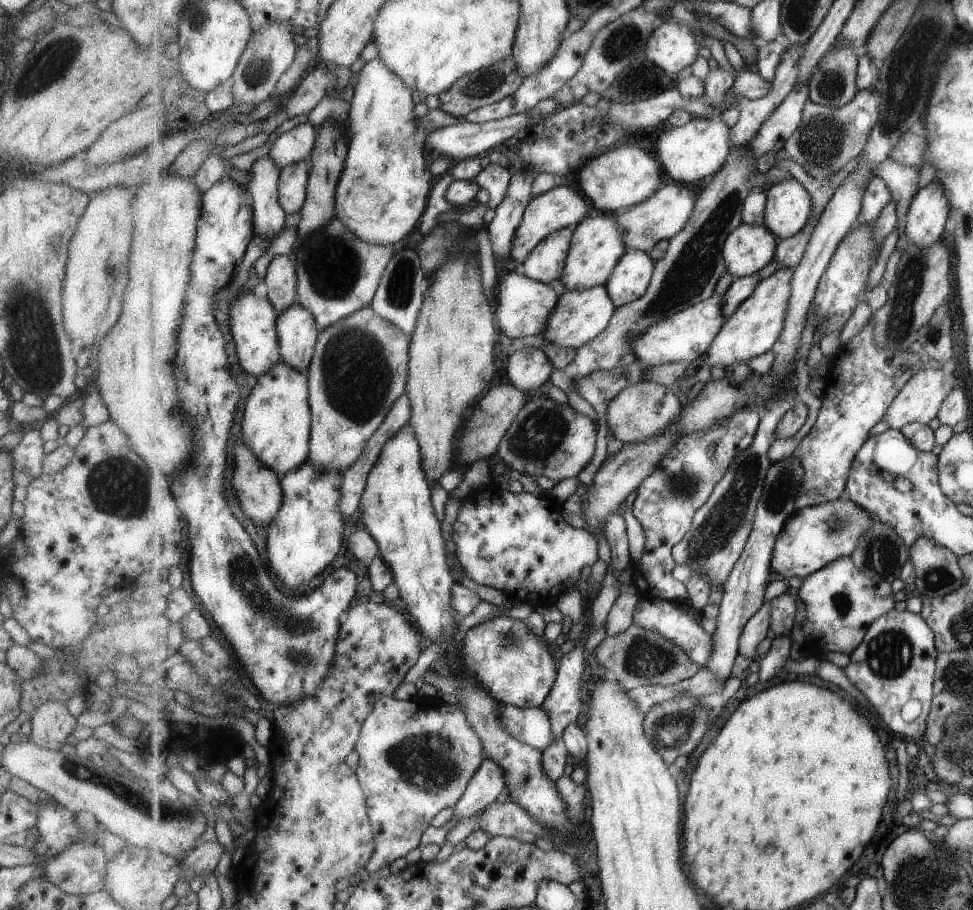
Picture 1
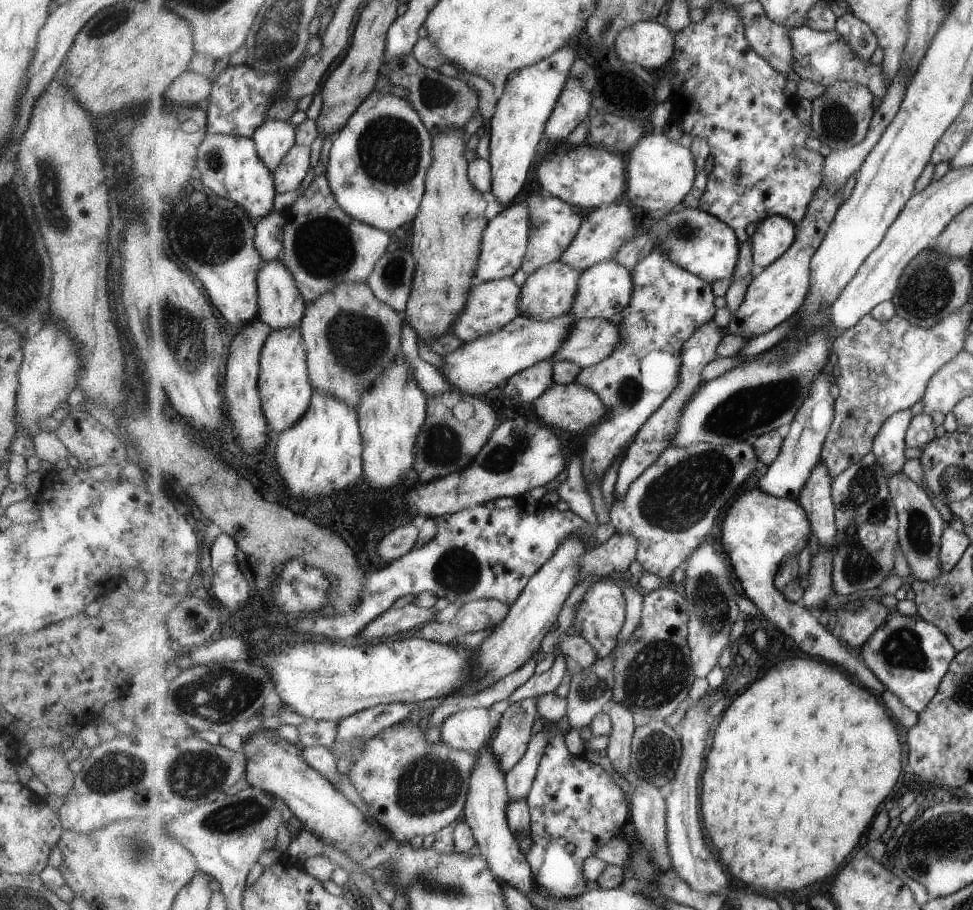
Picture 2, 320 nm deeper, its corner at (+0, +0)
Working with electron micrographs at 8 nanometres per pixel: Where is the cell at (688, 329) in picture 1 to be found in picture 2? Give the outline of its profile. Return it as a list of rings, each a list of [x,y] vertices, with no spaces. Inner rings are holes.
[[[580,319],[551,362],[575,362],[581,369],[596,366],[611,357],[619,340],[619,325],[611,324],[607,319]]]

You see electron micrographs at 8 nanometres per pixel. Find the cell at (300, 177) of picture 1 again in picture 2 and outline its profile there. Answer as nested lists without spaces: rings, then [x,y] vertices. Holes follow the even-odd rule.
[[[296,145],[274,172],[277,193],[297,190],[311,170],[311,146]]]

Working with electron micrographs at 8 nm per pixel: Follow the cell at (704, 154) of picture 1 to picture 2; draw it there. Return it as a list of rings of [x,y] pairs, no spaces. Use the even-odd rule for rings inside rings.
[[[665,133],[645,136],[629,154],[627,194],[633,206],[644,209],[646,214],[663,214],[674,211],[689,197],[697,178],[697,160],[691,148],[669,140]]]

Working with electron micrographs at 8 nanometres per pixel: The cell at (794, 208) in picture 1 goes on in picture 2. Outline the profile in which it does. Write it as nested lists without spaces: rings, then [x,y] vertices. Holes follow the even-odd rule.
[[[775,214],[763,222],[751,224],[749,233],[754,242],[754,262],[764,270],[774,264],[791,246],[797,238],[797,224],[787,218]]]

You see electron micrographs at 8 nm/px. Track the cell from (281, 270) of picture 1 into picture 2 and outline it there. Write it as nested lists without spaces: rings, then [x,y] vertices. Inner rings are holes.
[[[277,210],[257,221],[255,247],[262,255],[264,263],[262,268],[281,256],[284,248],[283,232],[287,222],[286,213]]]

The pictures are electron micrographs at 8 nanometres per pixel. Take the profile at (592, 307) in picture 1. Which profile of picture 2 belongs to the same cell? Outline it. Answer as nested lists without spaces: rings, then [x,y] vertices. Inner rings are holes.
[[[573,312],[543,322],[521,314],[500,332],[487,334],[475,342],[464,343],[454,352],[446,354],[440,372],[464,397],[489,394],[493,388],[506,385],[515,374],[534,366],[537,362],[552,361],[553,356],[569,338],[575,322],[577,316]]]

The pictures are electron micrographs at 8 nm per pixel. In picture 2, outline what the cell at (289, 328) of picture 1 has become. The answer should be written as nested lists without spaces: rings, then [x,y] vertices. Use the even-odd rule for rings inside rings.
[[[273,260],[259,272],[259,320],[272,331],[299,326],[308,303],[298,288],[293,274],[283,262]]]

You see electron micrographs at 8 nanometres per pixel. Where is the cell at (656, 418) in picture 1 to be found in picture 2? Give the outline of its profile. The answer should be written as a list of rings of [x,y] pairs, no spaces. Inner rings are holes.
[[[579,382],[552,385],[550,390],[547,390],[542,397],[532,403],[532,409],[545,424],[557,426],[557,428],[569,432],[583,432],[593,426],[599,426],[599,422],[603,422],[609,414],[609,408],[605,406],[601,394],[597,394],[595,390],[591,390]]]

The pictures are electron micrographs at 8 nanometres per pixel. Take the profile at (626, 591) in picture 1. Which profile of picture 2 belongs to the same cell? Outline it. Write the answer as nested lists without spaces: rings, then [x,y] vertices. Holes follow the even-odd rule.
[[[614,699],[612,703],[608,714],[612,718],[613,733],[610,735],[607,757],[616,772],[623,777],[625,772],[629,772],[629,768],[632,768],[631,748],[637,726],[633,722],[634,713],[625,704]]]

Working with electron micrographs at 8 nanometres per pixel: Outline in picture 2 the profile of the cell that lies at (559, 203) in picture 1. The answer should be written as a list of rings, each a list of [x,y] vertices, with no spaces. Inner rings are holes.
[[[523,202],[505,208],[490,221],[485,230],[479,266],[474,277],[481,280],[481,283],[512,277],[519,268],[522,269],[523,260],[529,248],[529,238],[531,238],[531,212],[528,204]]]

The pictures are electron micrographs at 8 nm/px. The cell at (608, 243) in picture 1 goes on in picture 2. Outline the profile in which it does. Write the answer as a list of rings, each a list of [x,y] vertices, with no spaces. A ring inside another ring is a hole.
[[[561,260],[551,262],[532,273],[524,282],[522,286],[523,294],[519,298],[519,306],[523,310],[522,314],[531,316],[531,318],[537,318],[541,322],[567,314],[573,309],[581,276],[581,270],[577,270],[575,266],[569,266],[569,264],[561,262]]]

